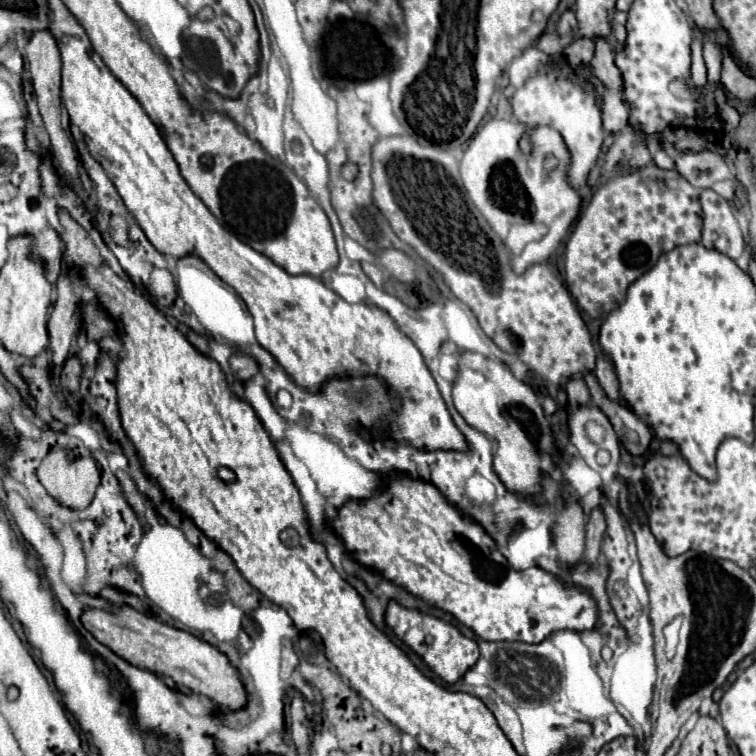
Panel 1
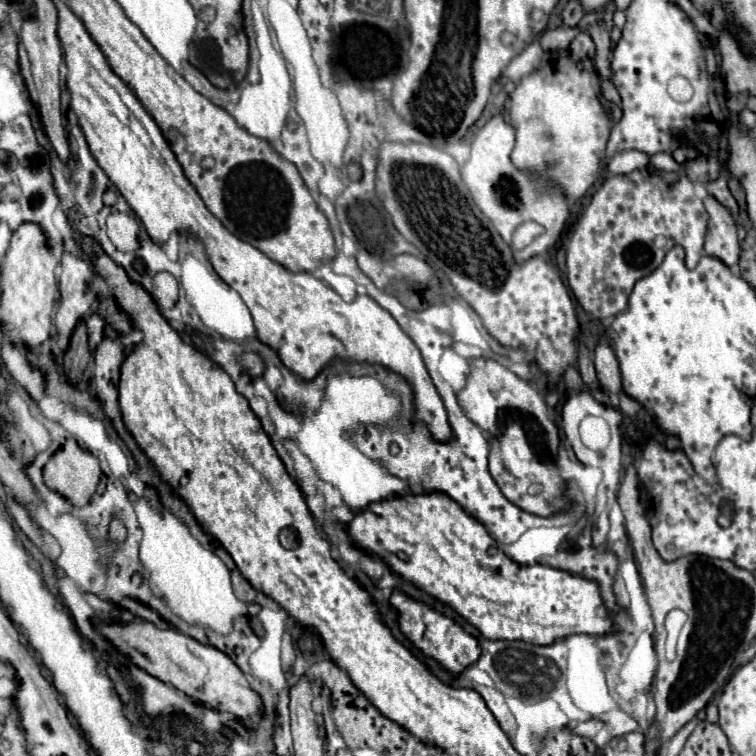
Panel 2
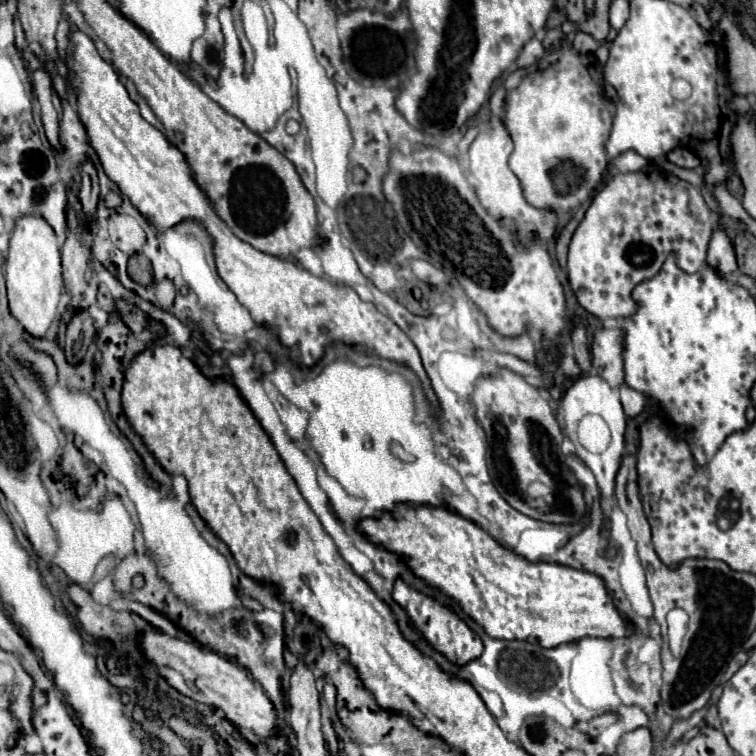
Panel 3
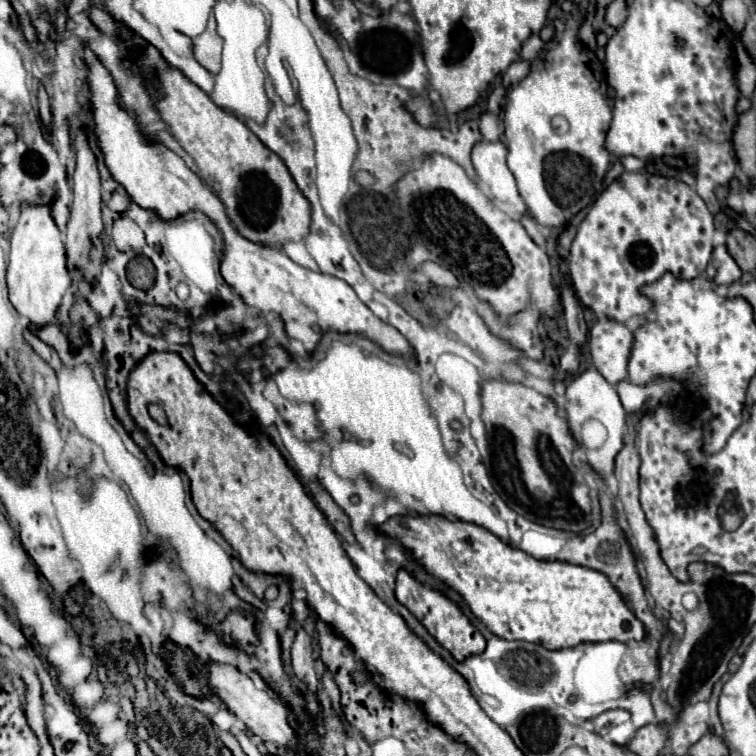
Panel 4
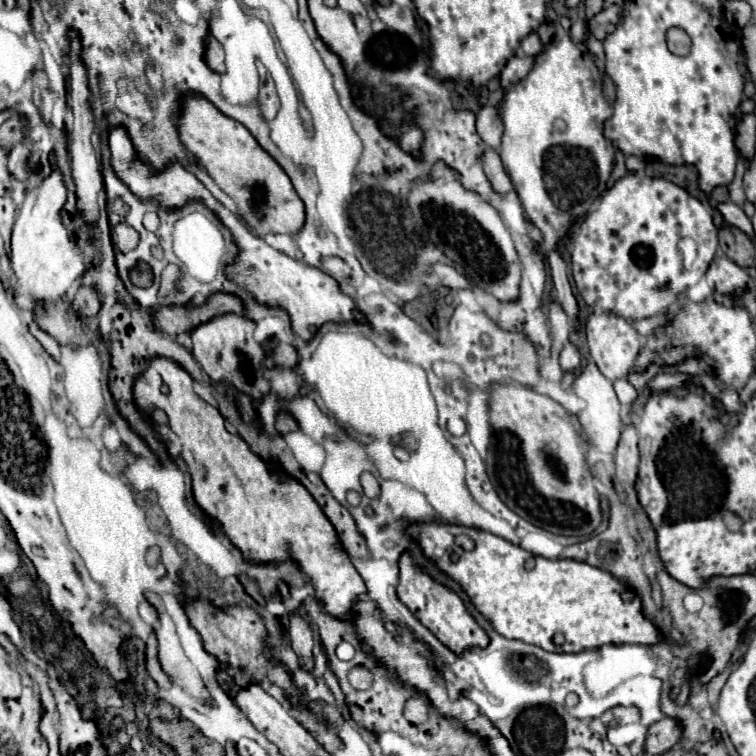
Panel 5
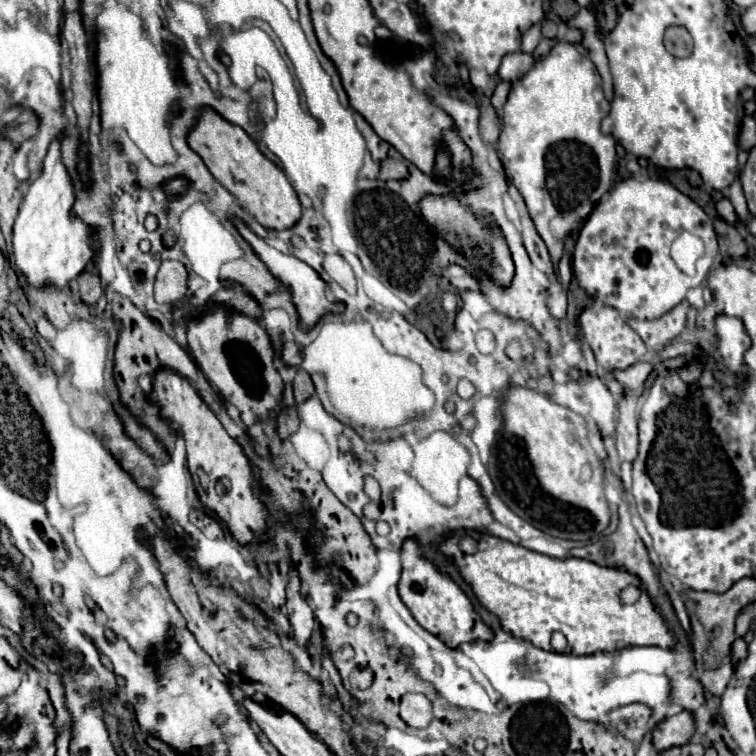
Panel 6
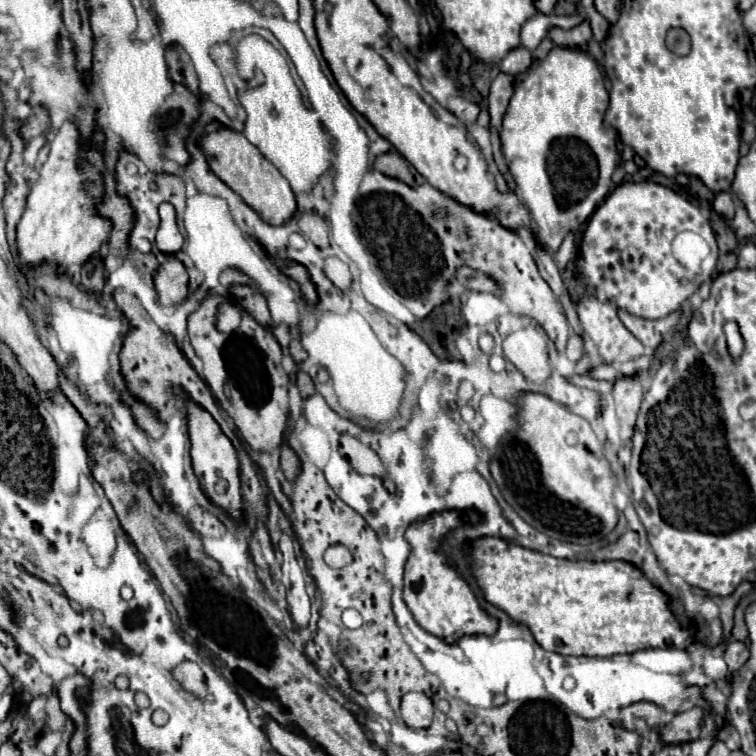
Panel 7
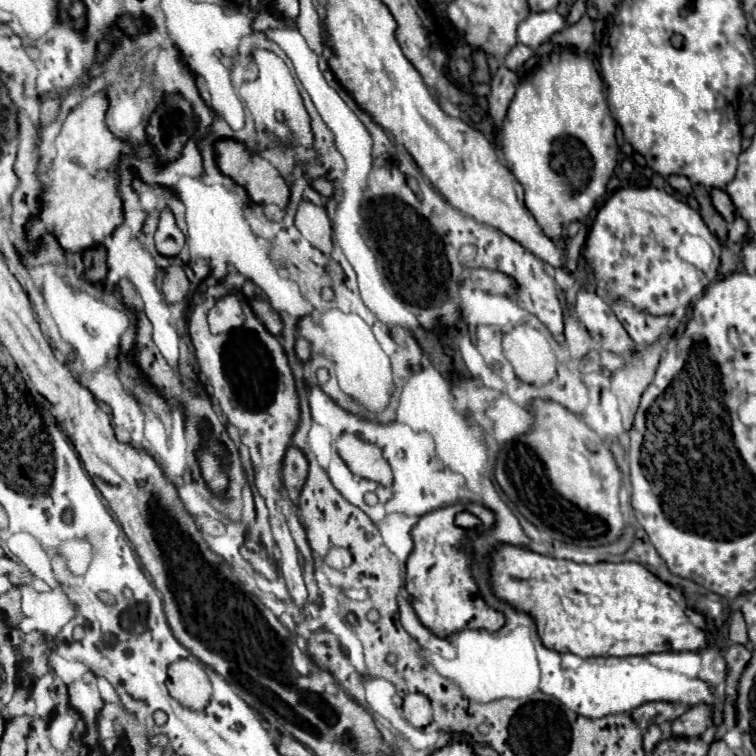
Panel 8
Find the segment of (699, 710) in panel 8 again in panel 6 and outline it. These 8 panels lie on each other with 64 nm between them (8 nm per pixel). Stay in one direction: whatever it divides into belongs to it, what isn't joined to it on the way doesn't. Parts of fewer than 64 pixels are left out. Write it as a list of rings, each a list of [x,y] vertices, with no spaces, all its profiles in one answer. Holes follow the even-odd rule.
[[[682,710],[680,714],[668,716],[662,724],[658,724],[654,728],[654,732],[652,732],[654,748],[660,752],[664,748],[688,744],[690,738],[694,736],[694,732],[696,732],[694,714],[690,710]]]

